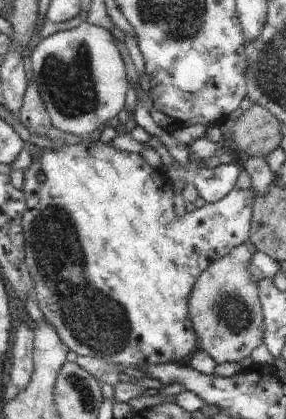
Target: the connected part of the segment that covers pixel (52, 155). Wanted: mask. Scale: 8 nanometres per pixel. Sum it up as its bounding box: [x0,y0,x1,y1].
[22,138,253,369]

